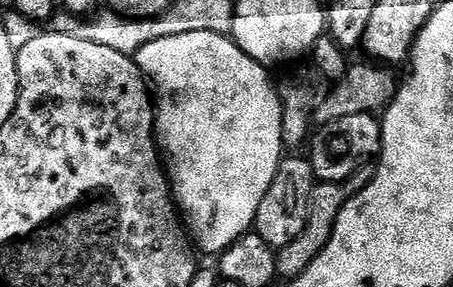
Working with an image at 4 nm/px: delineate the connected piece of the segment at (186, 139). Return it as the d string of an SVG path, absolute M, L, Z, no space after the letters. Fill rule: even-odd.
M186 32L182 36L166 36L162 40L154 40L154 44L146 44L135 54L136 65L144 73L145 79L150 80L154 87L154 109L156 112L156 145L166 163L168 180L172 184L174 201L186 223L186 229L191 241L201 251L219 256L229 250L239 238L243 238L256 225L258 204L262 204L262 196L274 184L274 176L278 172L282 155L286 147L282 136L282 114L280 96L277 87L268 79L268 74L261 63L256 62L244 50L241 50L231 37L215 34L214 32Z

